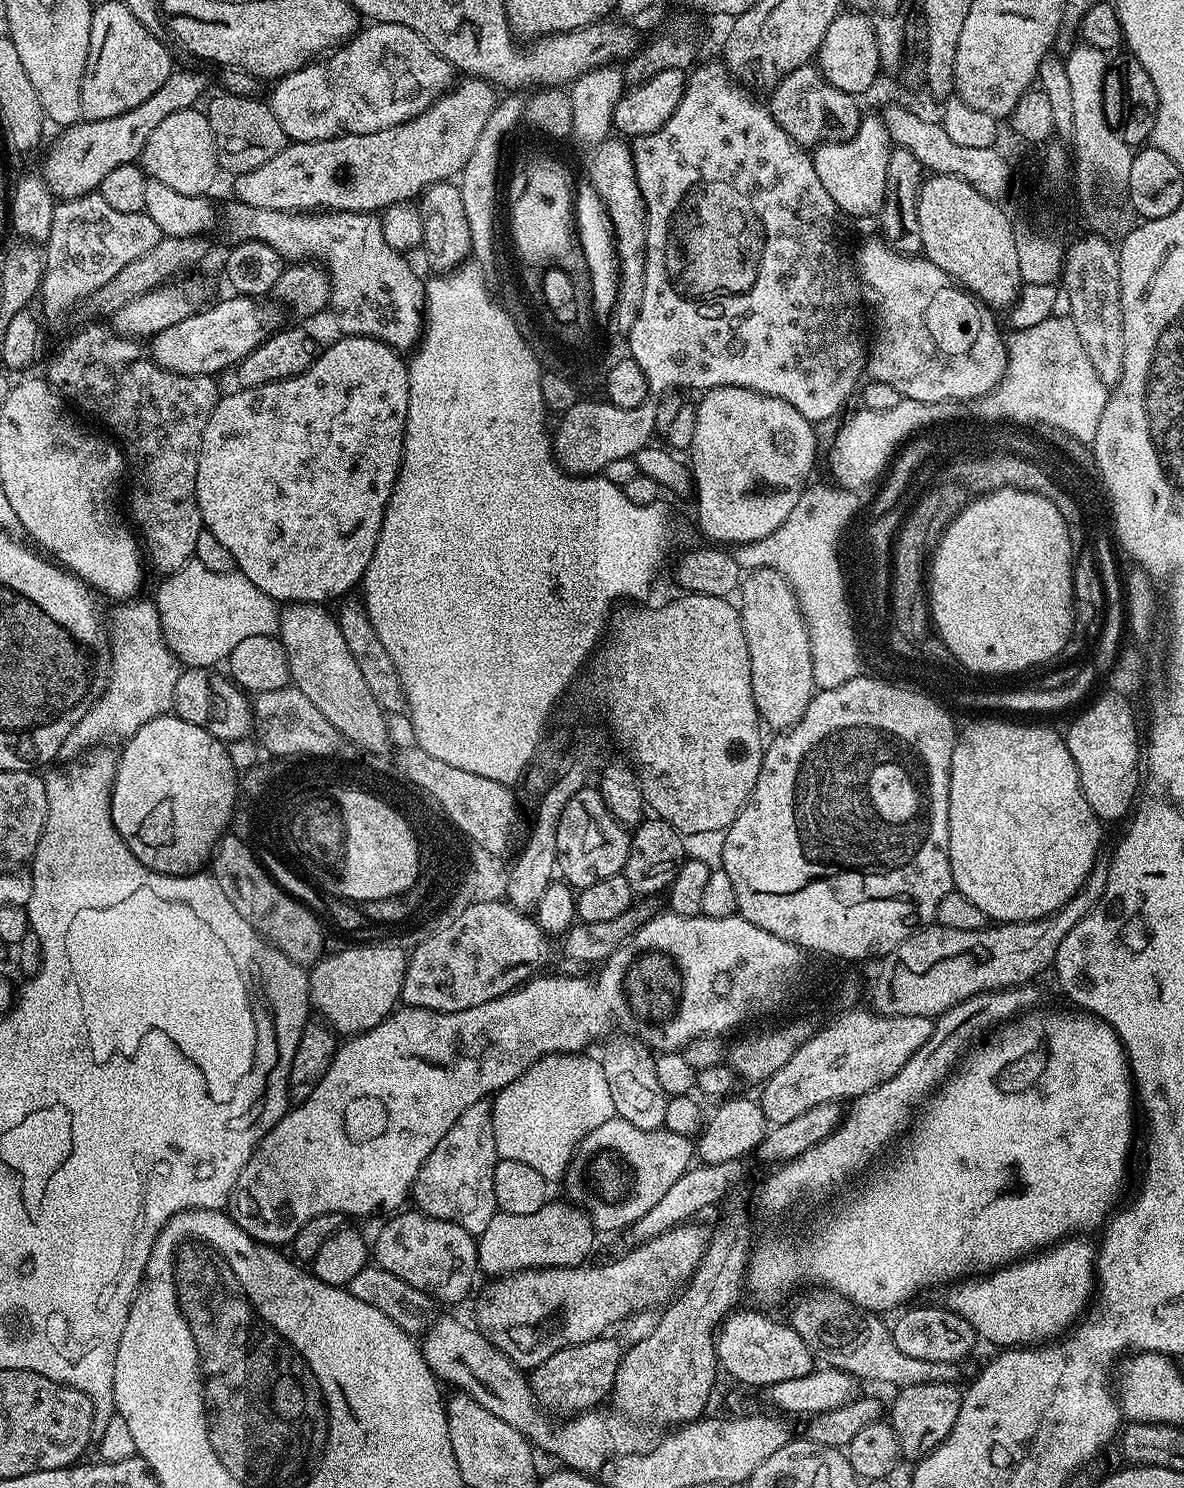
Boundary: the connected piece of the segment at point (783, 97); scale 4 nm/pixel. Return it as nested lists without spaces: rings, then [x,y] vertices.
[[[811,63],[802,64],[785,74],[776,87],[771,89],[770,96],[772,96],[770,111],[778,123],[785,126],[808,124],[808,132],[812,136],[824,131],[828,135],[825,137],[828,138],[843,137],[850,126],[859,124],[862,119],[862,111],[860,112],[859,106],[856,105],[857,97],[851,92],[844,92],[838,86],[834,86],[819,67]]]

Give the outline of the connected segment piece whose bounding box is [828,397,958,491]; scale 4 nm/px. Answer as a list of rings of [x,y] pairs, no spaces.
[[[902,398],[892,409],[876,411],[858,408],[854,414],[841,426],[836,436],[835,446],[828,456],[831,479],[839,486],[852,491],[859,491],[872,483],[880,474],[887,471],[897,450],[912,435],[919,433],[922,428],[932,424],[943,426],[947,418],[957,413],[957,409],[949,398],[937,398],[933,401],[912,400]]]

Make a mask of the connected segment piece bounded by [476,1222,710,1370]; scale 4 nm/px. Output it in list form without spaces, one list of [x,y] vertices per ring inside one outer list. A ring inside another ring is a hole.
[[[685,1222],[677,1224],[669,1232],[655,1236],[645,1244],[637,1244],[635,1248],[625,1251],[625,1256],[620,1256],[601,1268],[525,1268],[519,1272],[509,1272],[485,1286],[484,1293],[476,1304],[476,1312],[480,1315],[478,1327],[493,1346],[516,1363],[517,1368],[534,1369],[546,1362],[550,1354],[558,1354],[558,1350],[601,1339],[607,1333],[604,1332],[607,1328],[622,1323],[635,1312],[644,1312],[647,1308],[659,1309],[674,1301],[695,1274],[708,1248],[709,1239],[709,1229],[699,1228],[696,1222]]]

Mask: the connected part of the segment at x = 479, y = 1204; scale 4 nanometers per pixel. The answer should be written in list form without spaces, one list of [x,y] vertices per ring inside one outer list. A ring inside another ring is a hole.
[[[487,1099],[479,1100],[462,1110],[454,1126],[446,1130],[438,1146],[434,1146],[421,1166],[410,1193],[411,1199],[416,1199],[415,1207],[428,1216],[440,1216],[454,1222],[479,1238],[490,1218],[498,1211],[494,1198],[494,1166],[497,1159],[492,1104]]]

